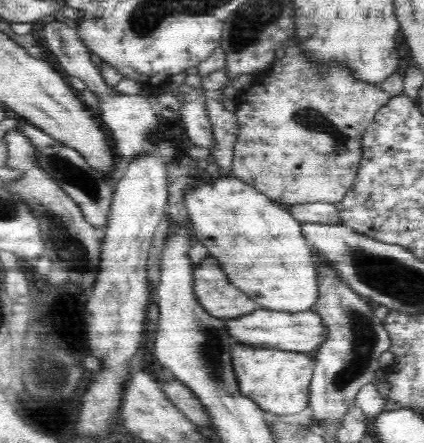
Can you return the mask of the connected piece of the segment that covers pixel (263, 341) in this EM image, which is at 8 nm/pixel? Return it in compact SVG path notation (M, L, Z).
M256 310L244 314L236 320L228 320L228 334L244 345L254 347L272 347L288 352L310 352L324 344L324 323L315 310L306 312L278 312L277 310Z

